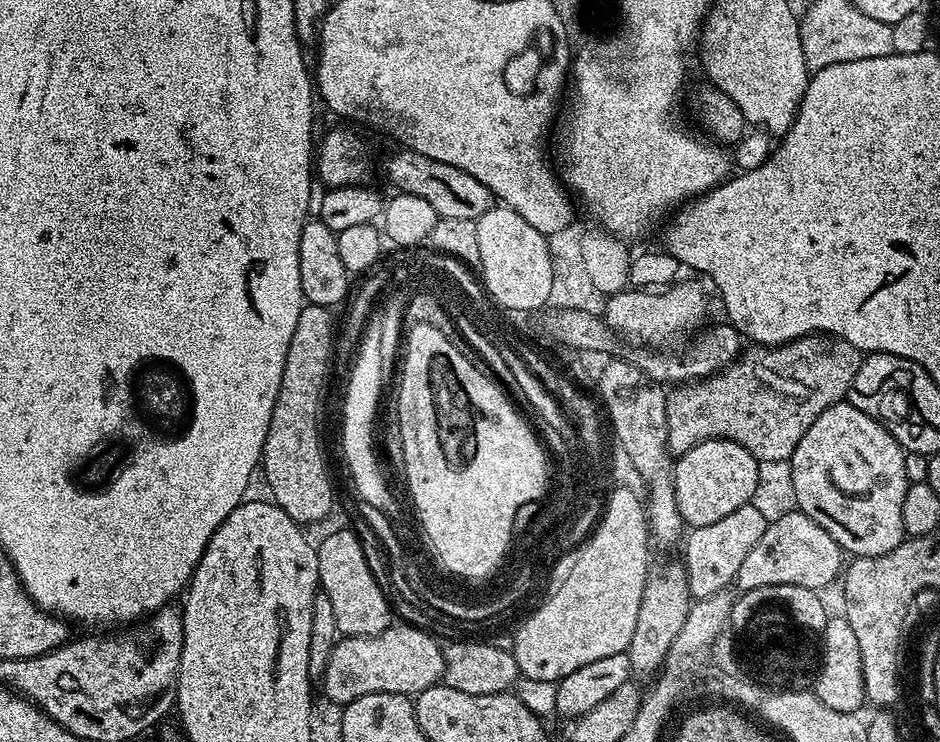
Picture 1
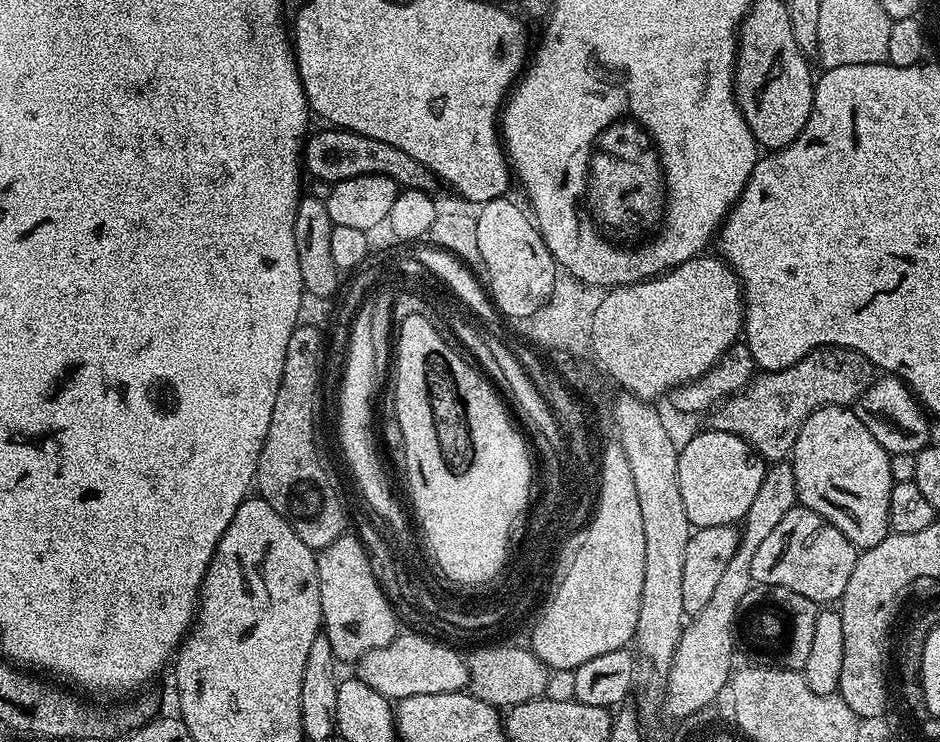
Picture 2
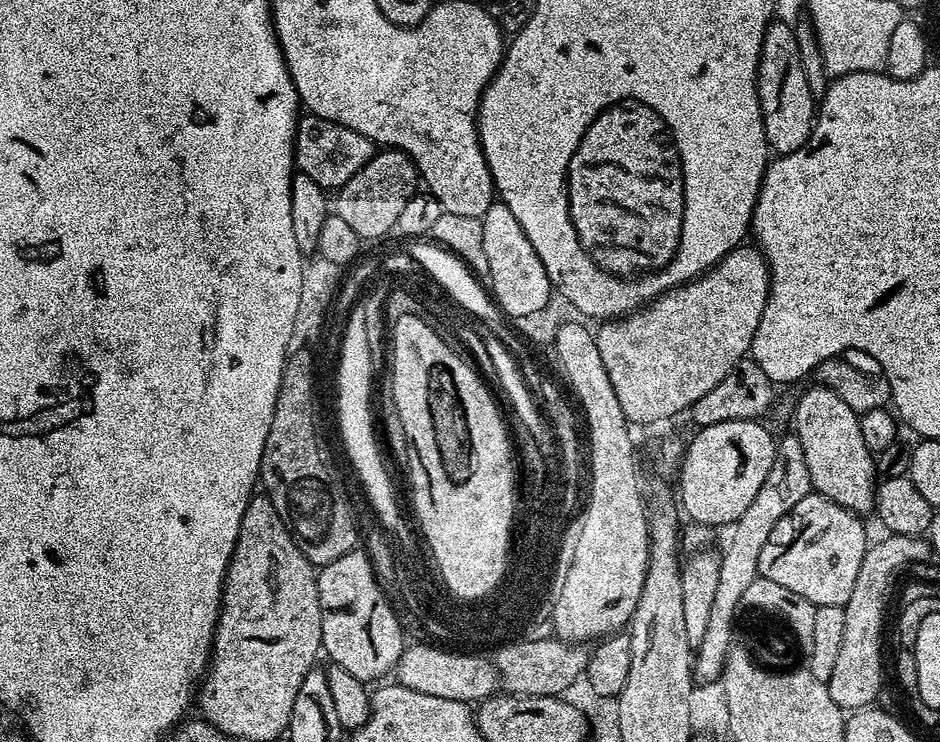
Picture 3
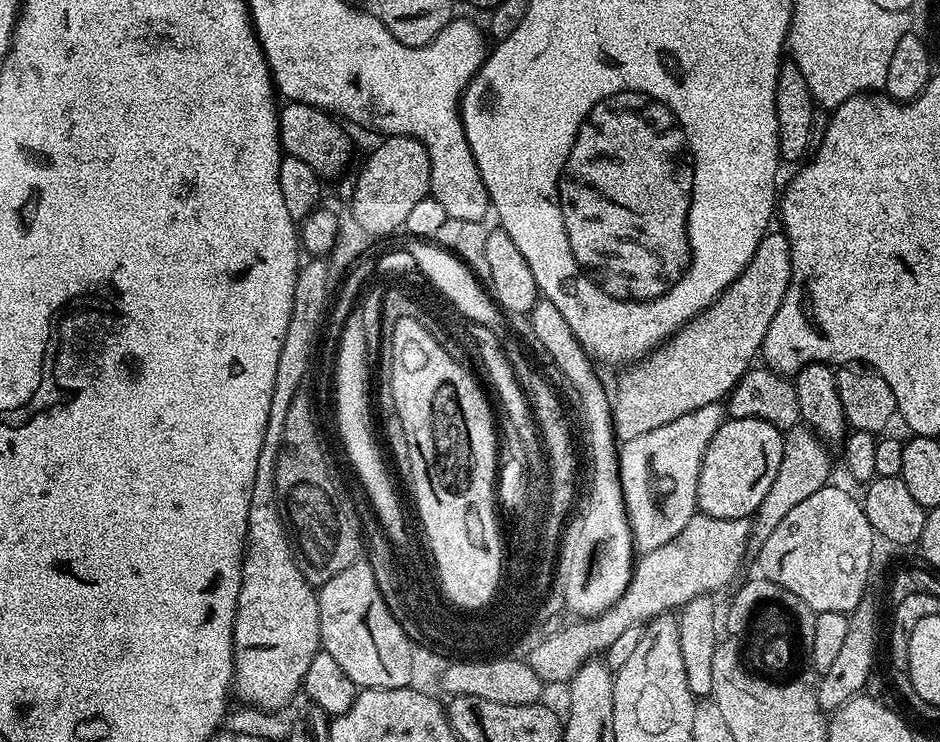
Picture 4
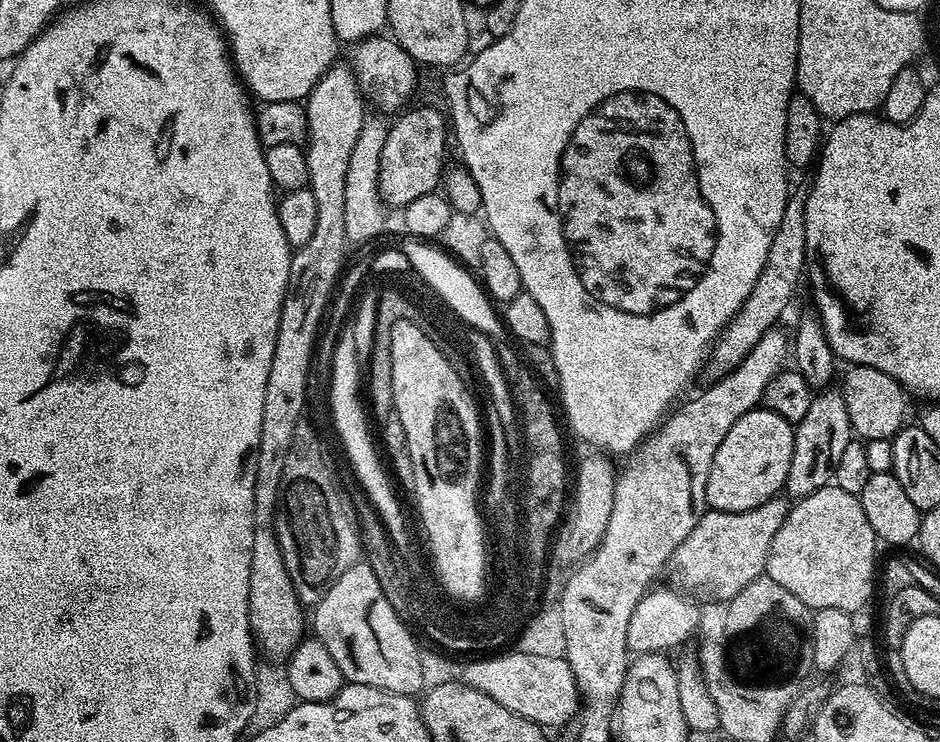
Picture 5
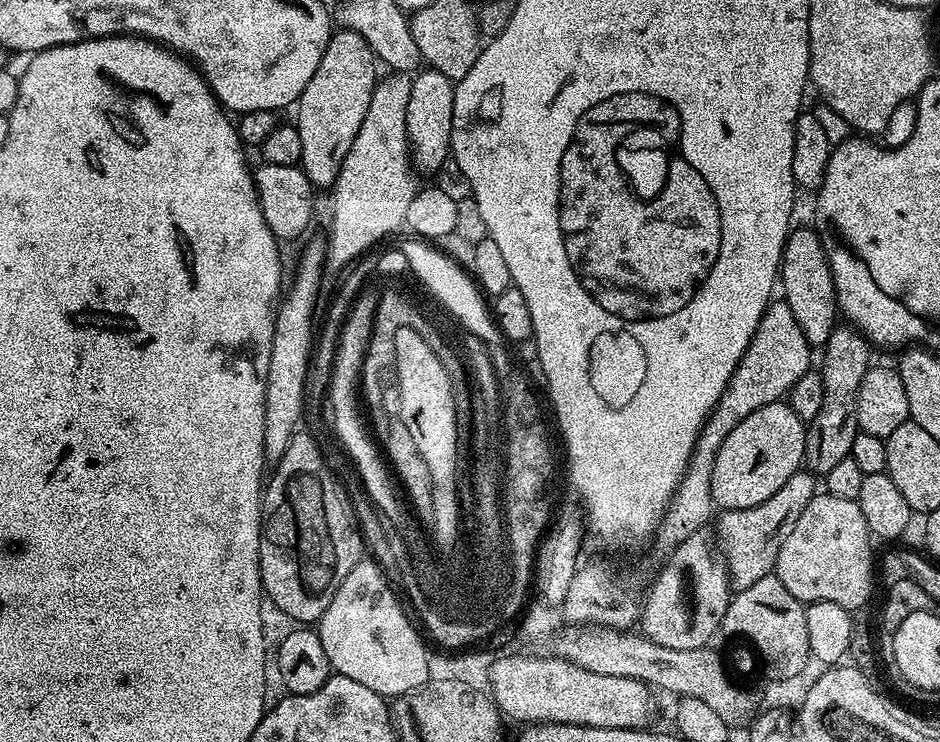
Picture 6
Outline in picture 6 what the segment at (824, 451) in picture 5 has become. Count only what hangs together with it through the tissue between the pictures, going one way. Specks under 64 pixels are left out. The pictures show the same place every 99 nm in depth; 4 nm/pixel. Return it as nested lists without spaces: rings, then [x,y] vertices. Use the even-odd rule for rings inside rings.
[[[838,326],[831,334],[830,338],[822,345],[824,357],[819,357],[818,371],[822,374],[822,386],[824,387],[824,397],[822,398],[822,410],[813,420],[807,421],[804,434],[804,462],[803,467],[811,472],[817,478],[823,478],[828,475],[830,470],[842,458],[851,456],[851,446],[854,444],[854,438],[858,433],[860,423],[856,415],[858,414],[858,390],[862,386],[862,378],[868,373],[870,361],[868,361],[868,351],[870,345],[855,328],[851,326]]]

